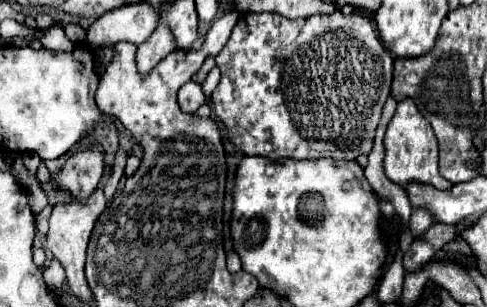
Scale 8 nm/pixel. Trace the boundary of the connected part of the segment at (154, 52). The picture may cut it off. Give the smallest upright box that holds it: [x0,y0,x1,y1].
[135,20,175,76]

